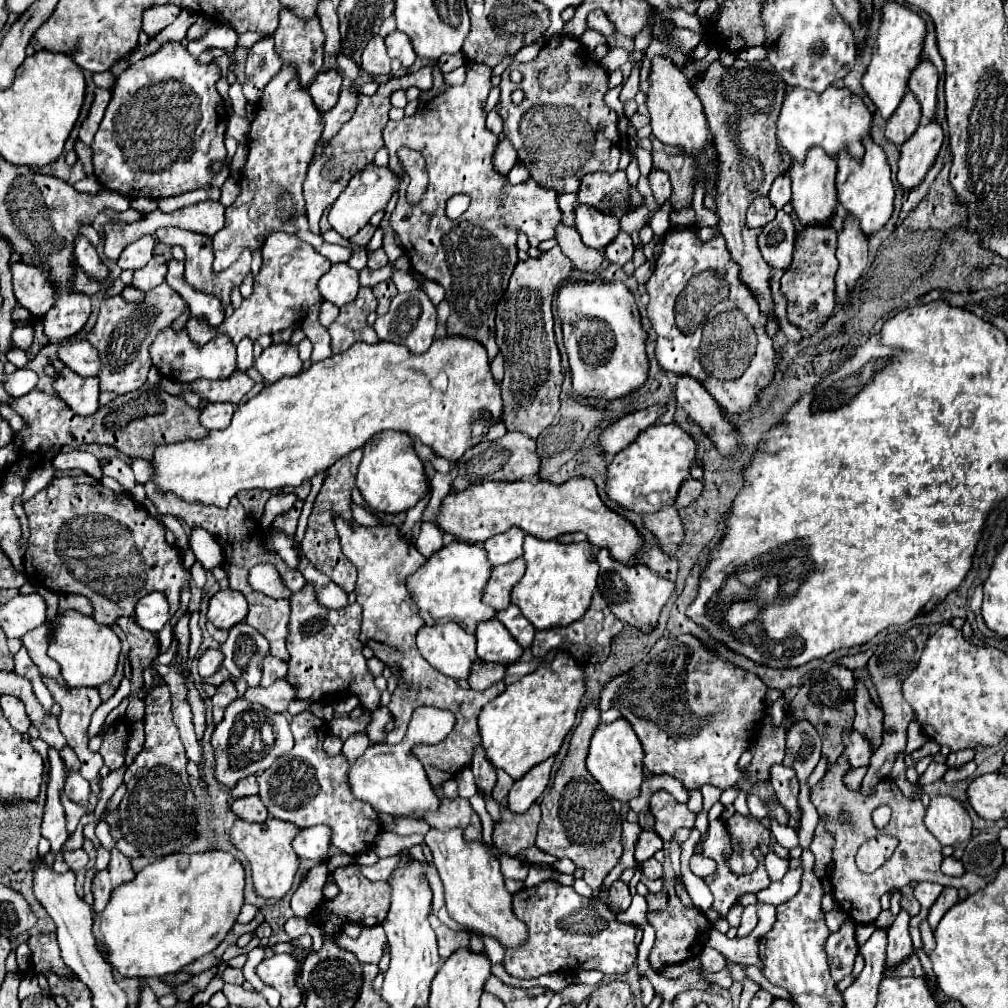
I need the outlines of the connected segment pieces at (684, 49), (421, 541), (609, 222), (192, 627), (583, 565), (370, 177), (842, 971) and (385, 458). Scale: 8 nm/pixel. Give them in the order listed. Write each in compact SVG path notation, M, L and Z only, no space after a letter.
M675 27L671 32L671 37L665 42L652 40L646 57L643 60L640 82L647 81L649 78L651 62L654 57L671 57L679 69L683 69L688 61L689 53L702 41L702 35L695 33L687 28Z
M423 523L421 525L421 535L415 541L415 547L421 555L431 557L435 551L443 547L443 531L437 523Z
M583 205L575 207L575 227L581 233L583 243L599 251L613 243L621 231L617 219L611 219L611 215L603 215L601 211Z
M197 609L197 611L193 611L193 613L191 613L191 617L189 617L189 631L191 631L189 659L191 659L191 661L195 659L195 655L197 655L197 649L199 649L199 645L201 645L201 629L199 629L197 621L199 621L199 609Z
M525 535L527 571L523 579L511 591L511 603L515 603L521 613L535 625L535 629L565 627L583 617L591 603L593 589L597 587L599 565L593 557L593 547L589 541L563 545L559 541L543 541L533 535Z
M369 163L363 171L359 171L349 185L345 187L345 191L339 195L339 199L333 203L331 211L329 211L329 223L331 227L345 239L353 237L359 229L363 229L369 219L387 207L389 199L393 197L393 193L399 189L401 185L401 177L397 173L393 173L389 167L377 167L375 163Z
M847 915L841 927L829 933L827 937L825 953L827 953L827 963L835 983L839 983L843 977L847 977L853 971L853 961L859 951L853 933L855 933L855 921L851 921L851 917Z
M383 431L363 447L363 459L357 473L357 489L365 503L381 513L401 513L415 507L429 493L429 479L423 463L413 449L409 435L397 431Z

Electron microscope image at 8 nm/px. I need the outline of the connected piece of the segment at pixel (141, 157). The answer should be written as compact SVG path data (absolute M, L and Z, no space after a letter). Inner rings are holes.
M167 43L157 53L133 63L127 71L123 71L117 79L111 101L105 109L105 117L91 145L93 167L99 185L121 193L127 199L165 199L201 187L221 187L229 177L229 169L225 165L227 151L223 145L227 111L225 101L215 89L219 77L221 75L215 63L199 65L181 43ZM213 161L223 163L223 169L217 175L211 175L207 169Z

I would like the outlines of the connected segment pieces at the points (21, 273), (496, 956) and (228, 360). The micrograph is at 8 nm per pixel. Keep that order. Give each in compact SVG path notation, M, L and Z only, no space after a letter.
M15 263L13 271L13 291L19 305L31 311L31 315L41 317L49 307L53 307L53 287L47 283L47 275L35 267Z
M483 939L483 941L487 945L487 949L489 949L489 959L493 963L503 963L503 957L505 957L503 947L499 947L499 943L495 943L495 939Z
M187 327L181 331L175 329L163 329L155 337L155 341L149 345L149 355L153 365L159 369L163 377L179 379L179 381L195 381L195 379L229 379L237 371L237 357L235 357L235 343L227 335L217 335L215 339L207 341L205 345L197 345L189 333Z

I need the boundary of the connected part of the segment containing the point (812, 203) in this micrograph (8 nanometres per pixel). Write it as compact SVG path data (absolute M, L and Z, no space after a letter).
M821 147L811 149L811 155L807 155L805 163L795 163L789 169L791 181L793 181L793 211L797 219L803 225L827 225L831 217L835 215L837 207L837 187L835 187L835 173L837 173L837 161L831 159Z

